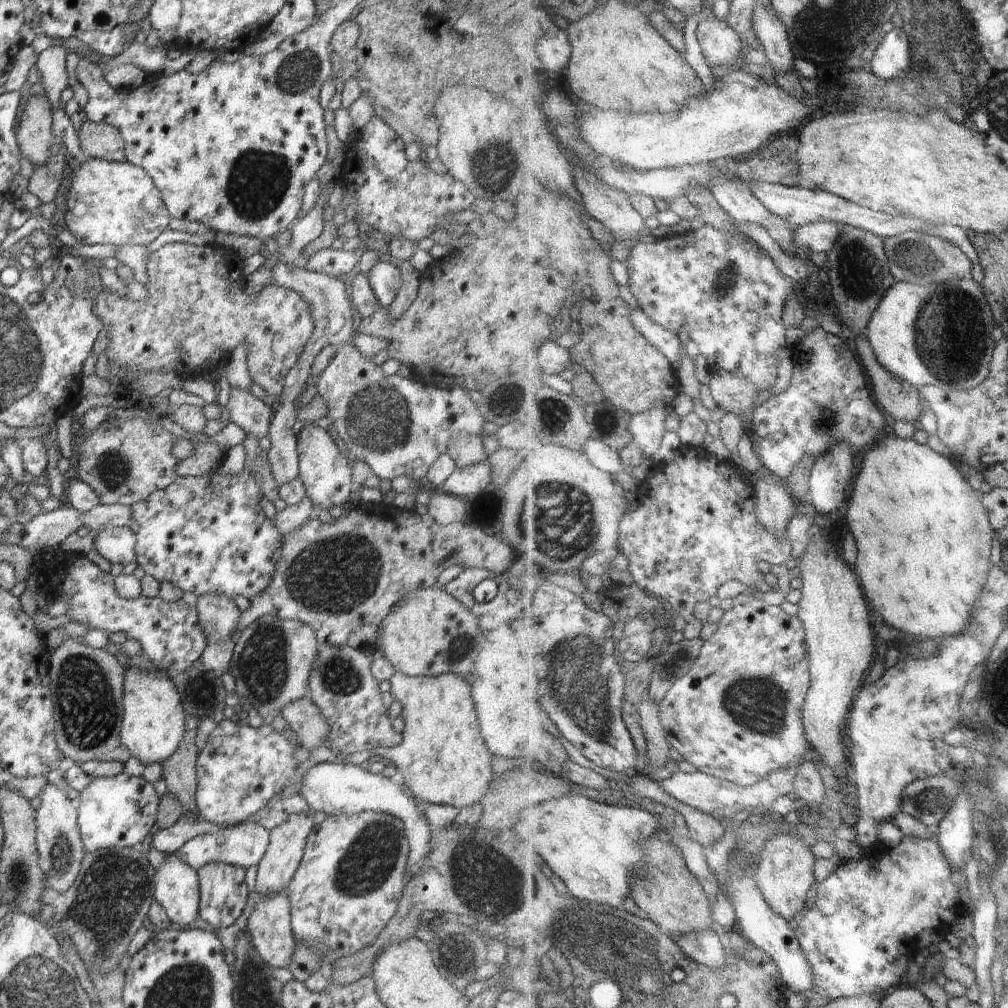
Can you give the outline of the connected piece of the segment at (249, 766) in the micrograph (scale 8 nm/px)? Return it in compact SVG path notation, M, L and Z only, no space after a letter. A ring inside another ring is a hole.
M236 718L217 723L197 758L194 800L201 818L217 828L246 822L246 818L267 808L268 800L276 794L283 798L297 795L306 770L306 765L299 764L294 756L298 746L289 731L276 731L267 723L258 728L236 723ZM299 765L304 766L302 772Z

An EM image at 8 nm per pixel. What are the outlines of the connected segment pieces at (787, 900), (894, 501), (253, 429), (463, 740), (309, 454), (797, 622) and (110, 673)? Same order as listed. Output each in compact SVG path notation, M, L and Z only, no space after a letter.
M778 833L765 842L760 850L758 882L765 896L769 899L770 906L778 914L782 914L786 920L792 921L796 916L806 912L806 902L810 898L810 892L817 882L815 865L818 862L814 852L804 844L796 834Z
M890 432L882 437L882 442L875 443L866 452L855 489L846 507L849 530L856 534L858 541L859 561L855 566L856 571L862 578L867 597L870 598L877 614L888 625L904 632L910 632L916 637L932 638L941 643L949 637L958 637L958 634L962 634L970 626L978 598L981 597L982 590L985 589L985 585L989 581L991 569L994 567L992 548L994 548L994 536L996 536L997 531L990 520L989 510L982 502L983 498L980 498L979 492L970 486L970 478L966 478L966 474L963 472L961 460L957 459L955 455L948 458L946 454L934 450L934 446L923 445L922 442L917 442L914 439L902 439Z
M230 388L229 402L226 410L230 414L230 421L238 424L247 434L261 439L268 436L272 420L270 406L252 395L250 391L240 388Z
M395 671L390 678L390 694L400 701L404 719L402 742L390 748L375 748L374 759L381 759L394 765L402 773L406 790L420 804L432 803L454 808L468 808L480 803L482 796L488 792L490 782L494 780L492 760L496 760L488 750L480 732L478 715L473 699L471 685L460 674L438 674L432 678L426 676L408 676Z
M312 422L302 423L297 428L296 448L298 451L299 479L305 486L306 494L314 505L320 508L334 508L350 503L353 488L352 469L330 435Z
M752 596L745 604L738 604L732 609L726 611L726 616L718 623L717 630L706 641L703 646L701 655L692 665L691 671L678 679L668 691L667 695L660 703L662 716L662 724L667 730L668 738L672 746L678 750L686 760L691 762L698 771L706 774L717 776L718 778L735 782L740 786L754 786L758 782L766 780L770 774L776 770L784 770L784 768L798 769L802 764L810 761L815 757L810 739L808 738L805 721L804 710L809 690L813 684L813 675L811 674L811 662L808 647L806 646L807 632L805 622L797 616L792 616L780 605L768 604L766 600L760 600L756 596Z
M76 636L62 642L51 652L48 676L54 705L56 744L69 763L114 760L125 764L131 757L119 737L124 674L125 668L106 648L84 645L78 642Z

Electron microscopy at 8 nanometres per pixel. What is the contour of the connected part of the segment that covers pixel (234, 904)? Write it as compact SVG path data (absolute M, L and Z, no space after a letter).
M208 862L198 870L200 883L198 915L202 920L212 924L215 930L232 926L244 912L248 902L248 886L244 881L245 869L222 862Z

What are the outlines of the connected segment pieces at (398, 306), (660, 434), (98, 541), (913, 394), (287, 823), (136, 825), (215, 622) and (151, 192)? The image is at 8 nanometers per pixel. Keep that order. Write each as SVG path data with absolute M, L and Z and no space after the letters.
M394 259L394 264L398 267L402 276L402 286L399 293L390 303L386 310L390 312L392 318L402 318L405 310L414 302L420 286L420 273L411 267L410 261Z
M656 408L652 412L644 412L632 418L632 434L635 445L639 446L646 457L651 457L658 452L666 430L666 417L668 412Z
M129 527L104 528L94 532L94 548L112 564L130 564L136 560L136 537Z
M869 337L860 340L858 357L870 377L876 399L892 419L906 420L919 426L919 421L926 412L926 408L920 402L921 390L882 366Z
M313 811L308 813L287 814L286 820L270 830L270 842L266 854L262 856L258 864L258 873L256 877L257 894L278 894L278 892L287 893L288 884L292 880L307 843L307 836L312 832L314 826Z
M126 773L113 777L98 777L80 792L77 807L77 825L85 852L107 847L137 848L154 826L160 801L154 787L143 776Z
M204 594L198 597L195 608L208 645L230 638L242 616L234 601L220 594Z
M88 159L71 173L64 228L81 242L115 246L147 246L169 228L171 216L157 185L145 170L131 162Z

